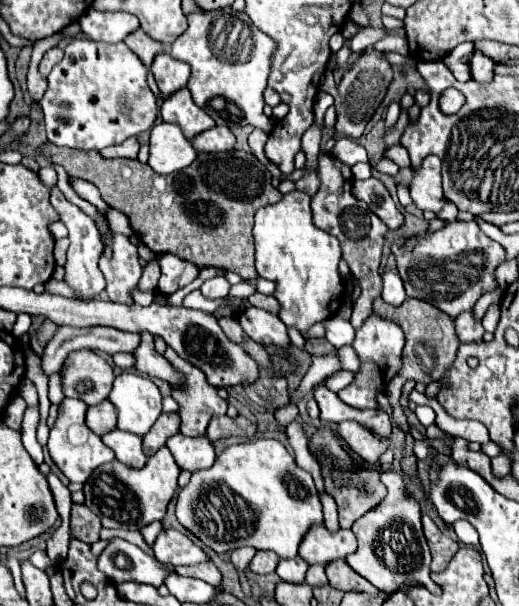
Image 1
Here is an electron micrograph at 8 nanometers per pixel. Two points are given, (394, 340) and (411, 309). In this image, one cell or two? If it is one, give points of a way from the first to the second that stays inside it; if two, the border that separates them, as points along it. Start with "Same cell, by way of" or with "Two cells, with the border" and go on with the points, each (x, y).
Two cells, with the border (373, 313), (381, 315), (382, 318), (392, 320), (392, 322), (397, 322), (403, 328), (405, 334), (401, 370), (386, 384), (385, 393)

